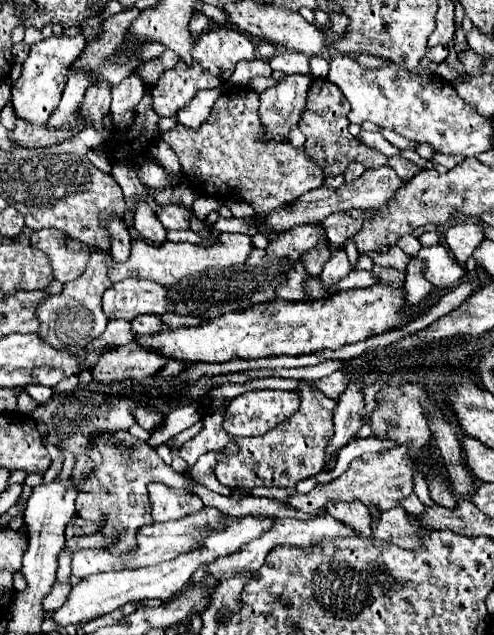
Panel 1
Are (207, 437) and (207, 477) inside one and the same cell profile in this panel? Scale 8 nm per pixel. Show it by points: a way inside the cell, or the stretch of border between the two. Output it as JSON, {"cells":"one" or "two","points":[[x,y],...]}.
{"cells":"two","points":[[189,468],[192,468],[192,466],[196,464],[198,458],[202,454],[205,454],[210,450],[215,450],[219,453]]}

